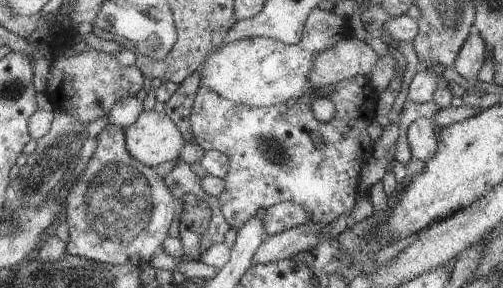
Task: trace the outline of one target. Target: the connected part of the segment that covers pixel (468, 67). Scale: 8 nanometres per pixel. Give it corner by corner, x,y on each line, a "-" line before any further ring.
479,33
470,34
459,50
453,68
475,86
486,60
486,44
483,37

